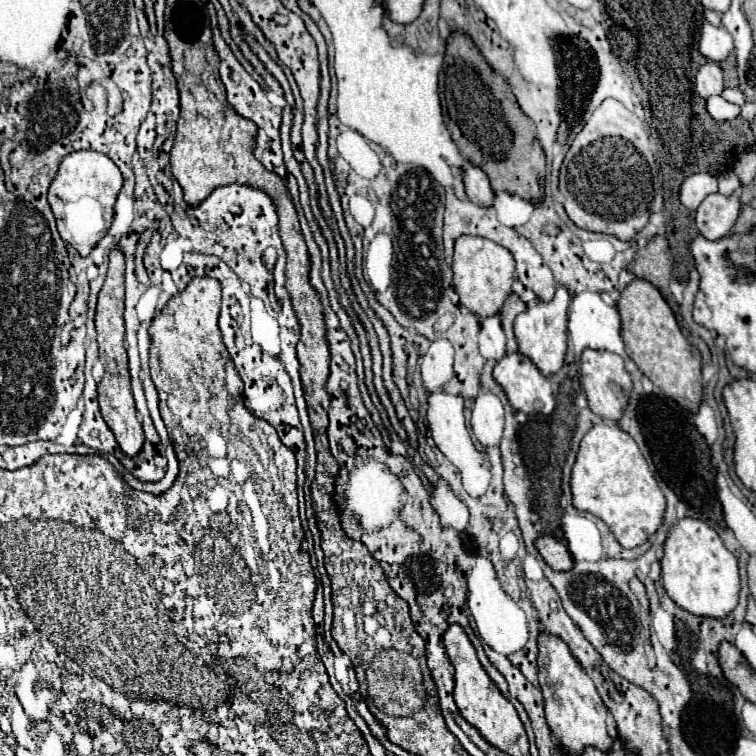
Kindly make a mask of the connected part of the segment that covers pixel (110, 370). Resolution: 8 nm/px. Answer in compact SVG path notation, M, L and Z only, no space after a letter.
M113 249L109 253L109 271L105 277L105 285L97 299L97 313L95 313L95 329L97 329L97 343L99 343L99 359L105 365L105 377L97 385L99 393L99 407L101 415L107 423L107 427L113 431L115 441L119 443L123 455L137 457L137 453L143 447L143 429L137 421L135 401L131 395L131 383L129 383L129 369L127 369L127 353L123 349L123 291L125 291L125 279L123 279L123 255L119 249Z

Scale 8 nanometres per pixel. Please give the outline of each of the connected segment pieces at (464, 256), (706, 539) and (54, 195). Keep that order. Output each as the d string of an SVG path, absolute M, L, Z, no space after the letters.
M461 235L455 241L453 289L459 295L459 305L467 307L471 313L479 317L489 317L499 313L501 305L511 293L513 279L515 279L515 259L505 247L489 239L471 235Z
M683 517L671 525L663 543L661 577L667 595L693 615L721 619L735 609L739 599L737 559L727 551L721 537L701 519Z
M75 151L69 153L49 187L49 205L57 219L57 229L61 237L77 249L81 257L87 257L91 249L105 237L111 227L113 207L119 197L123 177L115 163L97 151Z

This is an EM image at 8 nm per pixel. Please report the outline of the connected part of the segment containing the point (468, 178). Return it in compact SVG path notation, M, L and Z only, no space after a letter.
M467 165L463 169L463 183L465 183L465 193L475 205L491 205L493 201L493 189L489 185L487 175L483 173L481 167Z

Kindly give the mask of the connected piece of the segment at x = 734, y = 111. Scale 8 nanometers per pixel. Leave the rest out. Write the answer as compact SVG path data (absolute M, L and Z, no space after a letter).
M713 95L713 97L707 99L707 113L715 121L729 121L729 119L735 119L741 113L741 107L725 101L721 95Z

